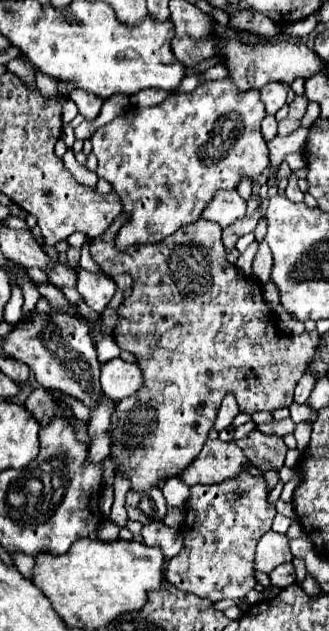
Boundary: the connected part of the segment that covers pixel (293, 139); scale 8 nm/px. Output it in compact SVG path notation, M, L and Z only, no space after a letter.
M301 127L288 136L277 135L273 140L267 142L270 159L269 179L277 172L288 154L303 150L308 134L309 128Z

